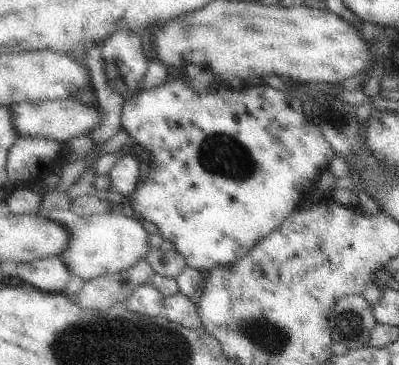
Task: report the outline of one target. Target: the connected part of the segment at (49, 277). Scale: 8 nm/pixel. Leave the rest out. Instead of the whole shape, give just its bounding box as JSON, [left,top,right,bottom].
[16,256,73,294]

